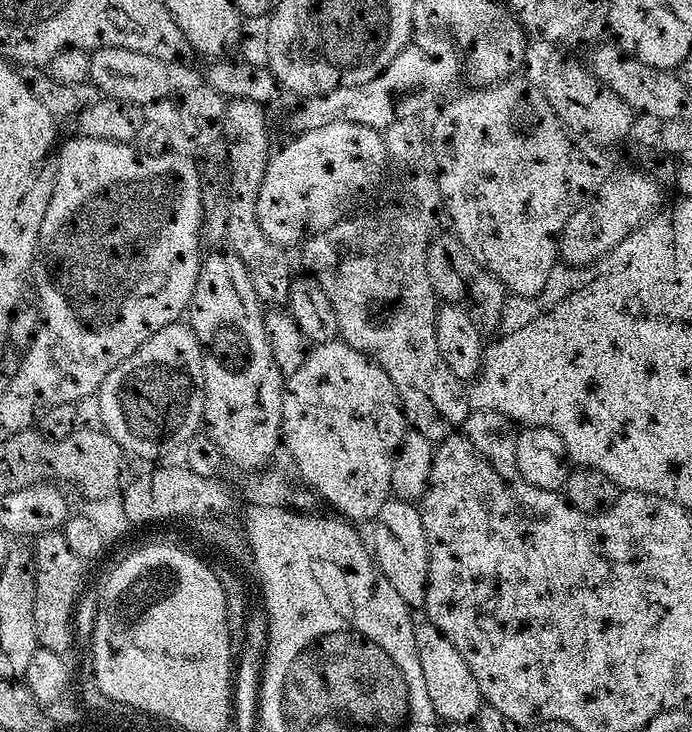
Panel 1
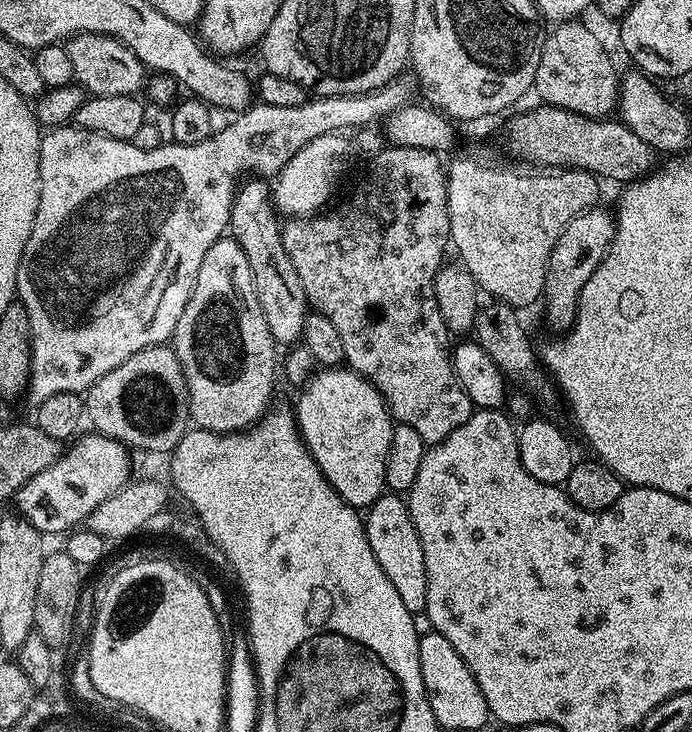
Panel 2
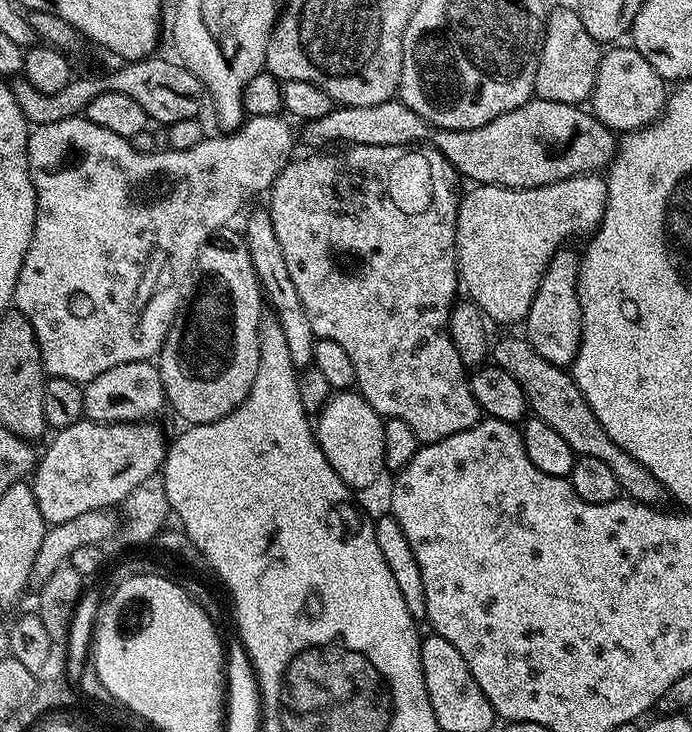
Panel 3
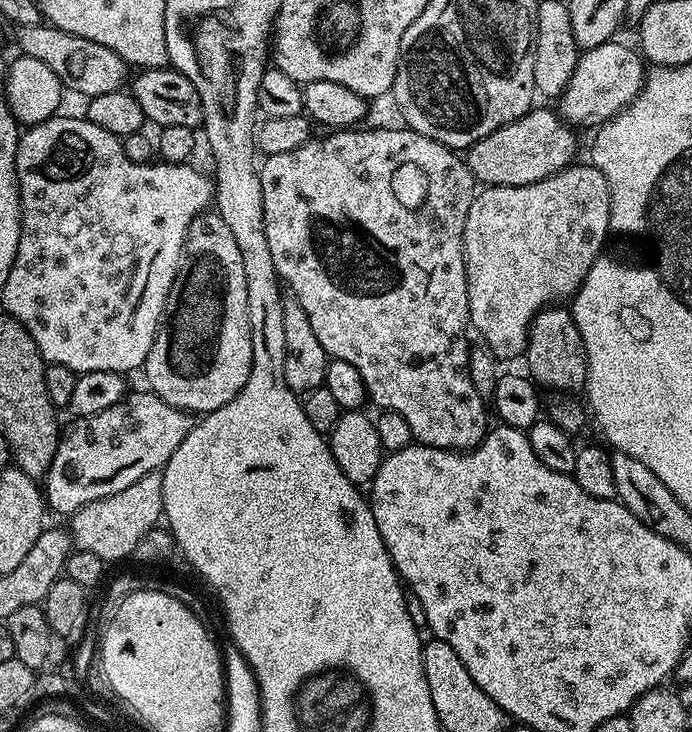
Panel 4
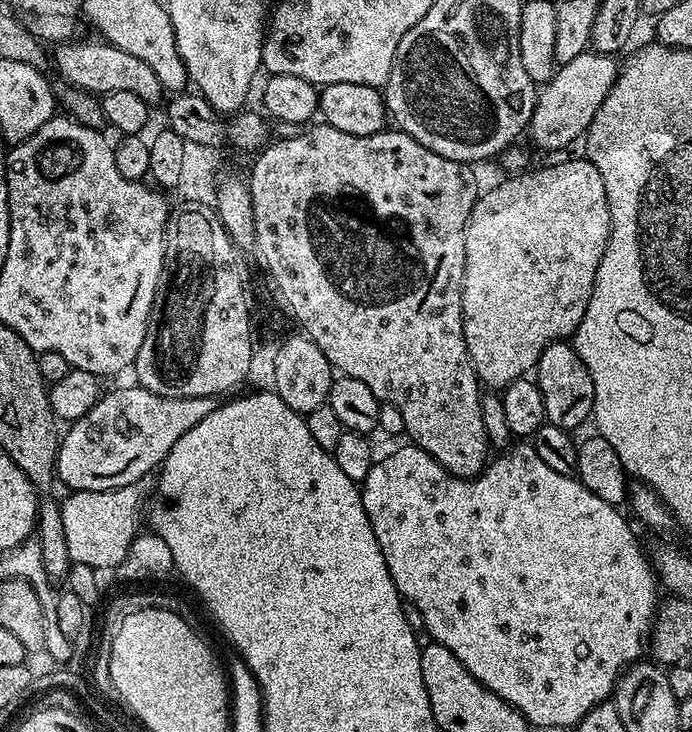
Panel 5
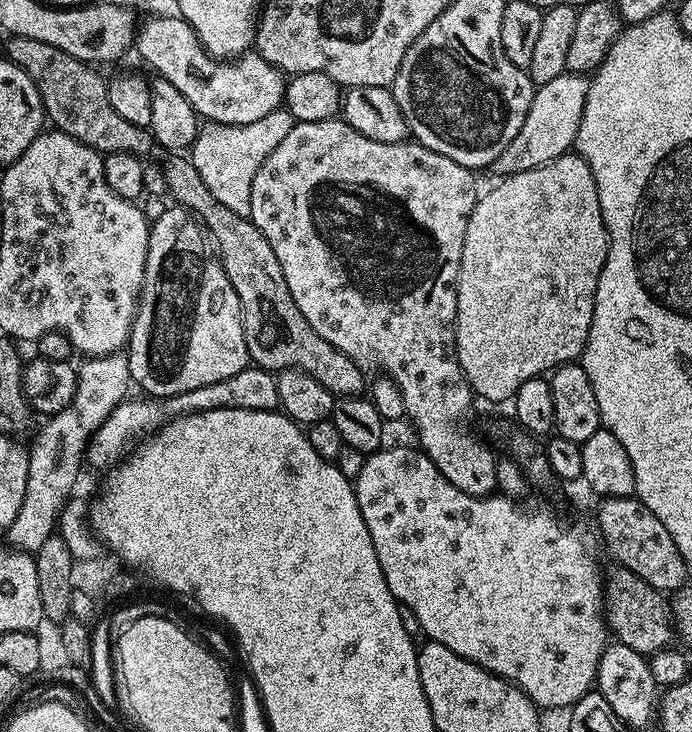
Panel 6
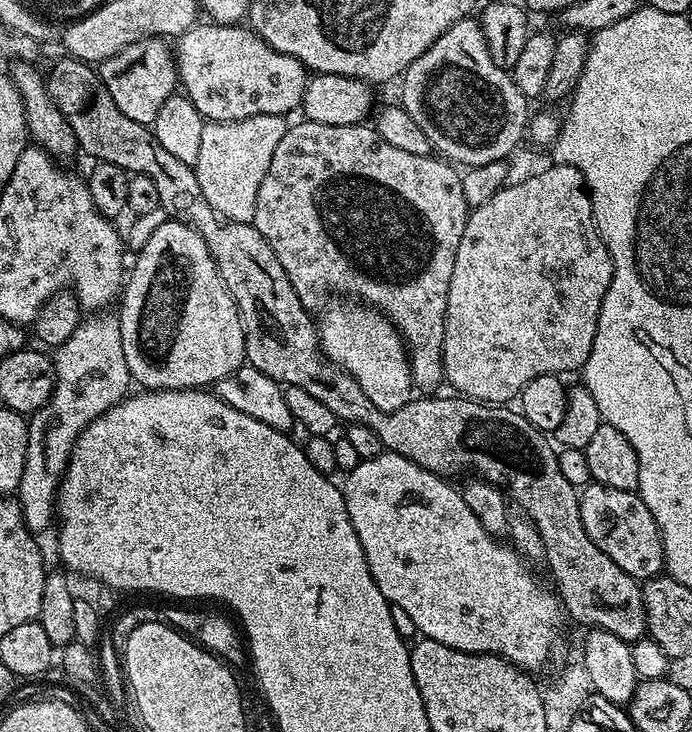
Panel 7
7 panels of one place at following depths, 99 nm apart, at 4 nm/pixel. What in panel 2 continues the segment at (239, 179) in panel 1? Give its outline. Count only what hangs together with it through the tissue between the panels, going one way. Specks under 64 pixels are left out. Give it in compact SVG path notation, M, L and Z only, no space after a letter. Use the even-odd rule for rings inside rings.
M248 178L237 187L228 219L228 232L231 239L246 250L246 262L250 262L250 274L254 274L258 306L262 306L270 334L277 345L295 345L303 337L310 305L302 290L302 281L298 279L298 270L294 270L294 262L290 262L290 254L286 254L282 220L272 203L272 184L267 179Z

